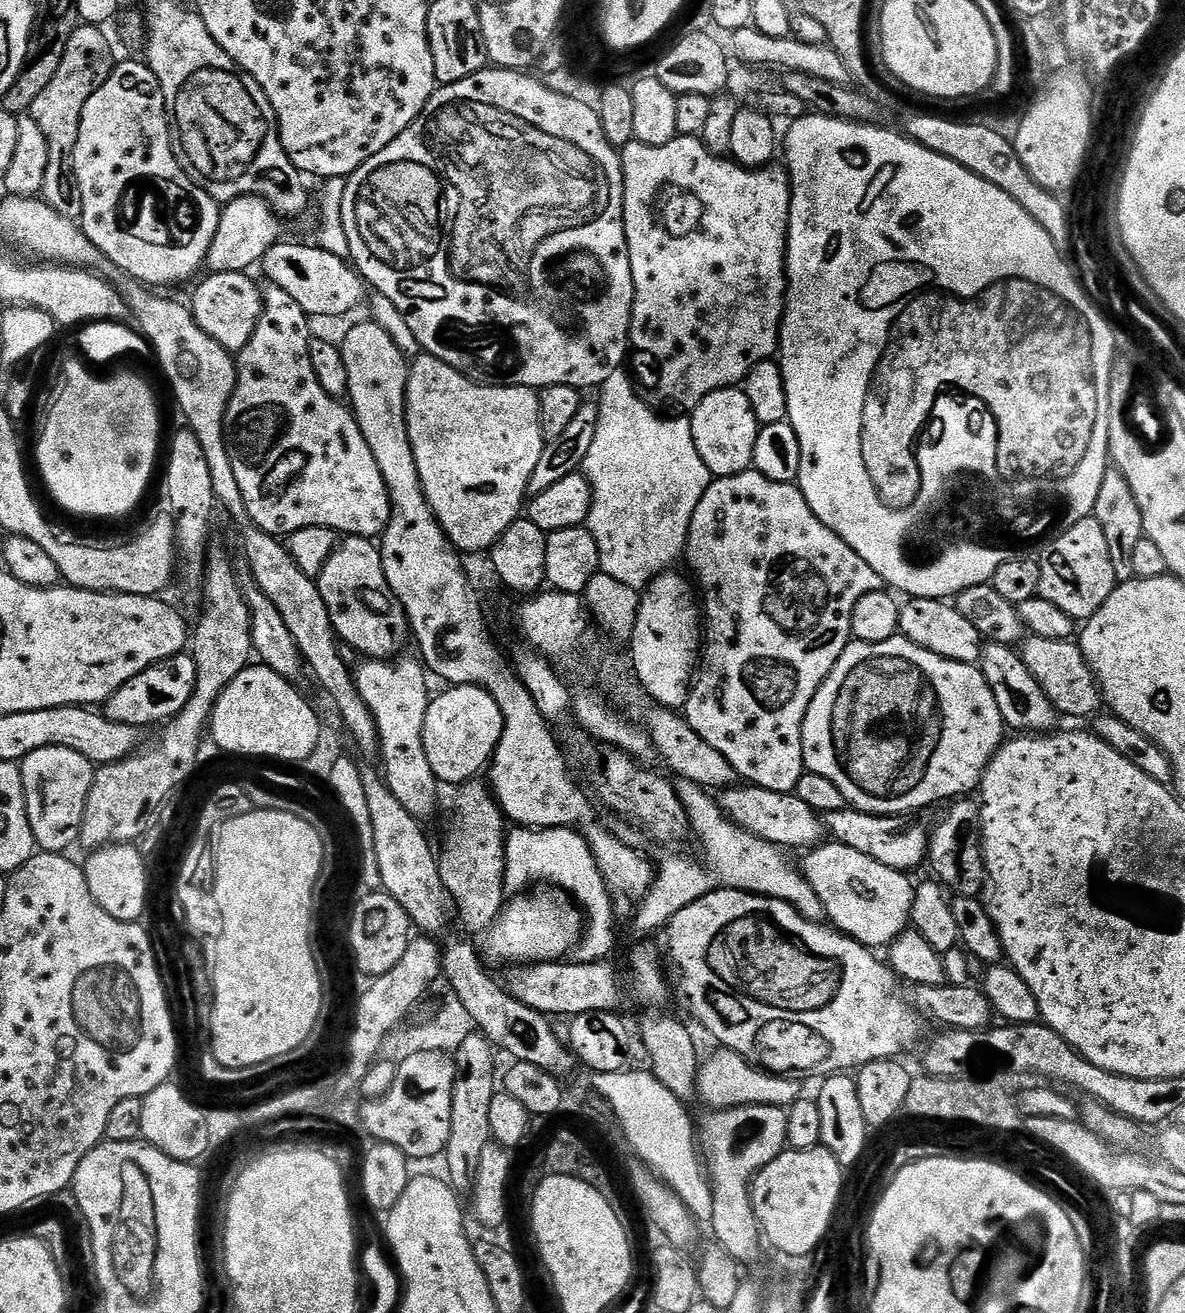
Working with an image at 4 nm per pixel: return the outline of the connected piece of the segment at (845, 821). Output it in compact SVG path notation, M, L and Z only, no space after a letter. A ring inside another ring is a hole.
M845 806L837 812L827 813L826 832L835 843L850 846L850 850L858 850L858 854L866 854L866 858L874 858L882 862L882 866L909 870L925 863L928 855L929 825L908 824L909 817L875 816L872 812L861 812L851 806Z

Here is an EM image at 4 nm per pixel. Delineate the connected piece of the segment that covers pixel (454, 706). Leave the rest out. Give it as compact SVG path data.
M457 684L448 686L431 697L426 710L426 726L422 726L422 746L426 746L426 759L430 761L430 770L434 770L437 781L441 785L456 784L463 786L469 780L477 779L481 775L480 771L489 767L492 755L502 738L504 729L504 715L502 710L498 710L498 702L484 688L479 688L477 684Z

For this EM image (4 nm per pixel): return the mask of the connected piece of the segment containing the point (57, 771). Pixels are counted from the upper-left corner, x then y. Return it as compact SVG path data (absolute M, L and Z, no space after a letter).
M58 746L34 750L25 760L19 761L22 786L26 798L26 814L30 830L41 852L63 853L80 839L82 814L94 775L94 765L82 754Z

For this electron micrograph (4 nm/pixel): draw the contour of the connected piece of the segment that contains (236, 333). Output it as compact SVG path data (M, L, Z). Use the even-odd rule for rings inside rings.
M214 272L205 277L192 292L192 316L198 326L202 326L202 330L206 330L214 342L218 342L218 346L230 353L239 354L246 342L254 338L258 318L262 318L264 294L261 285L256 285L248 272Z

